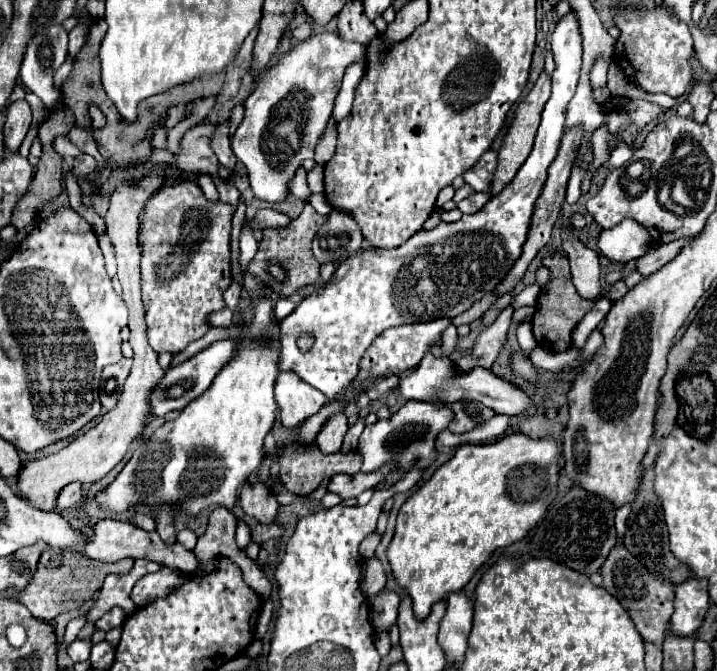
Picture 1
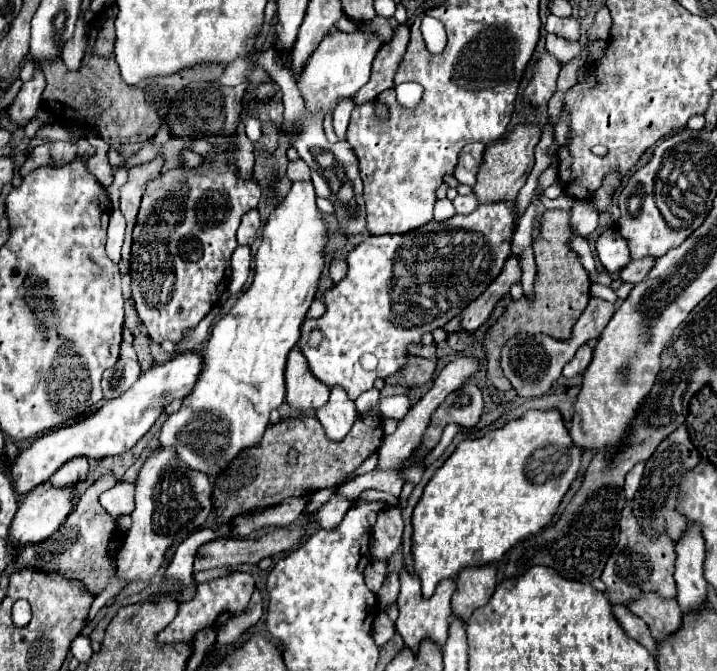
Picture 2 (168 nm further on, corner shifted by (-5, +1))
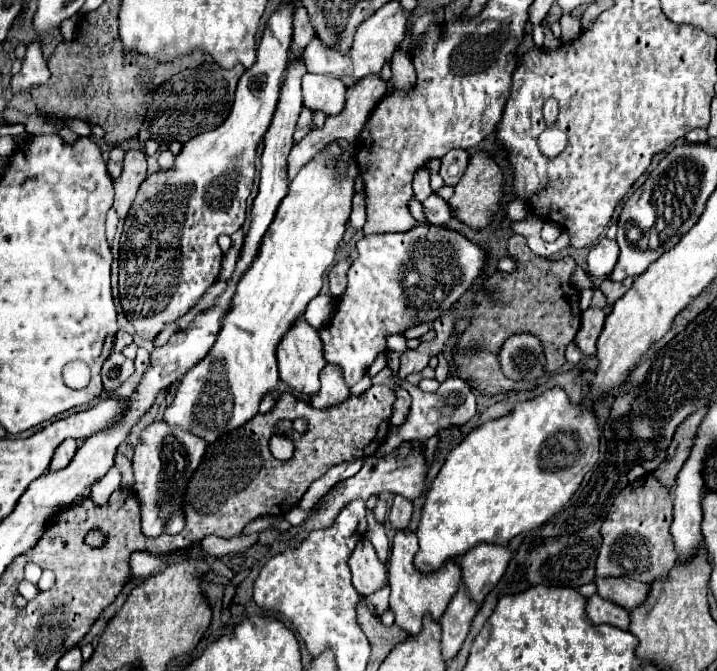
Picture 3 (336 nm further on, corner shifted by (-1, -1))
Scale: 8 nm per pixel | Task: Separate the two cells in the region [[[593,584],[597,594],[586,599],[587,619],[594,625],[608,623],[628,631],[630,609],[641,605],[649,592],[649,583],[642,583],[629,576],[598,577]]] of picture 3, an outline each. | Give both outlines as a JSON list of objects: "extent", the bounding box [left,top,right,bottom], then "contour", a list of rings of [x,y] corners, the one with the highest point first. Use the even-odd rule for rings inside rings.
[{"extent":[593,575,649,611],"contour":[[[595,575],[593,584],[599,596],[622,608],[627,608],[628,611],[641,605],[649,592],[649,583],[642,583],[629,576],[598,577]]]},{"extent":[585,594,630,631],"contour":[[[592,594],[586,599],[585,611],[587,619],[594,625],[608,623],[611,626],[628,631],[630,613],[627,608],[622,608],[610,600],[605,600],[599,594]]]}]

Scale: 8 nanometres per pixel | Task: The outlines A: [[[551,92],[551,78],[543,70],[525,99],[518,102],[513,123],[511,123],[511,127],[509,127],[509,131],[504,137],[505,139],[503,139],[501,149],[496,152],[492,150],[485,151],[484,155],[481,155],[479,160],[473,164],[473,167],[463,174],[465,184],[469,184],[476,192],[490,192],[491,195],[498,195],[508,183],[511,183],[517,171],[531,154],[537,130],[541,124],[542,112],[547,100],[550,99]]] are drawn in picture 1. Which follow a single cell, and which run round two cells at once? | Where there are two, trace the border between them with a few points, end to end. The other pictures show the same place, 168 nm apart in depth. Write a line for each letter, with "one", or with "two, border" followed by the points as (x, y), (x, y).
A: two, border (496, 152), (496, 166), (490, 180), (490, 191)

